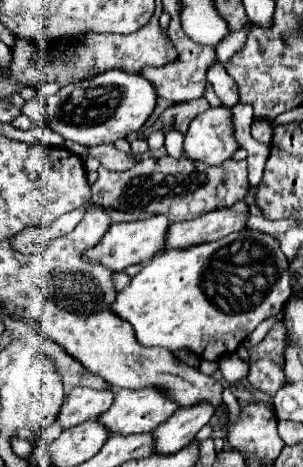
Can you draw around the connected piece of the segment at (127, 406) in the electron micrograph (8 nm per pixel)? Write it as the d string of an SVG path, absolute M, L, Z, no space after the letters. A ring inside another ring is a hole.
M148 386L144 390L116 390L114 404L100 416L100 422L112 434L152 432L176 412L176 402L164 398L160 390Z

